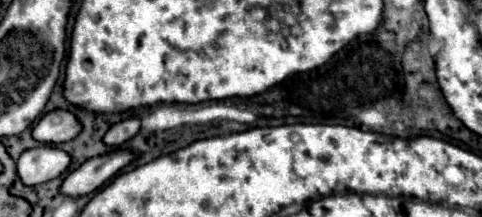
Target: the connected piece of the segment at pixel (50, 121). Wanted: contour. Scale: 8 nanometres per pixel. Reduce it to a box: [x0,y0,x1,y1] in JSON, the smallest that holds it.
[32,110,80,144]

